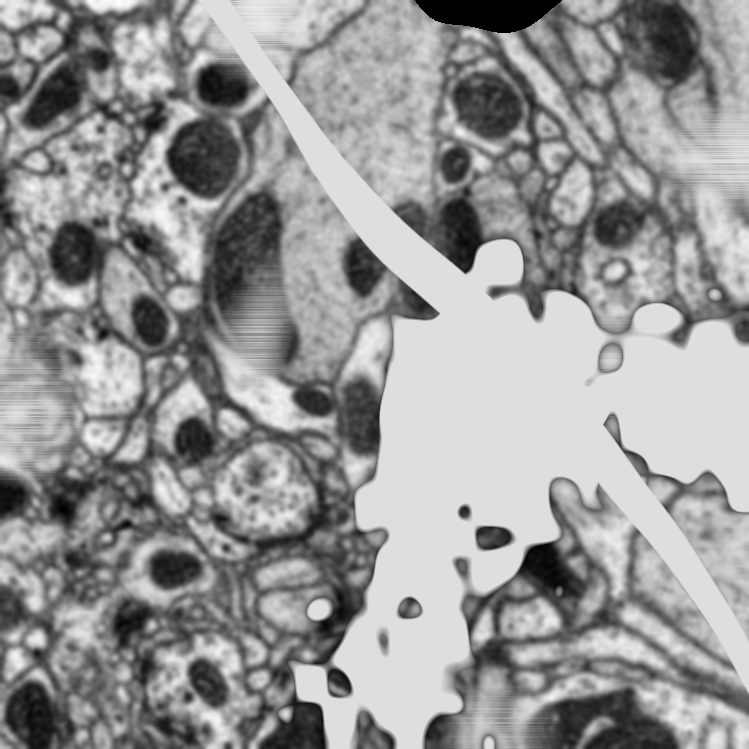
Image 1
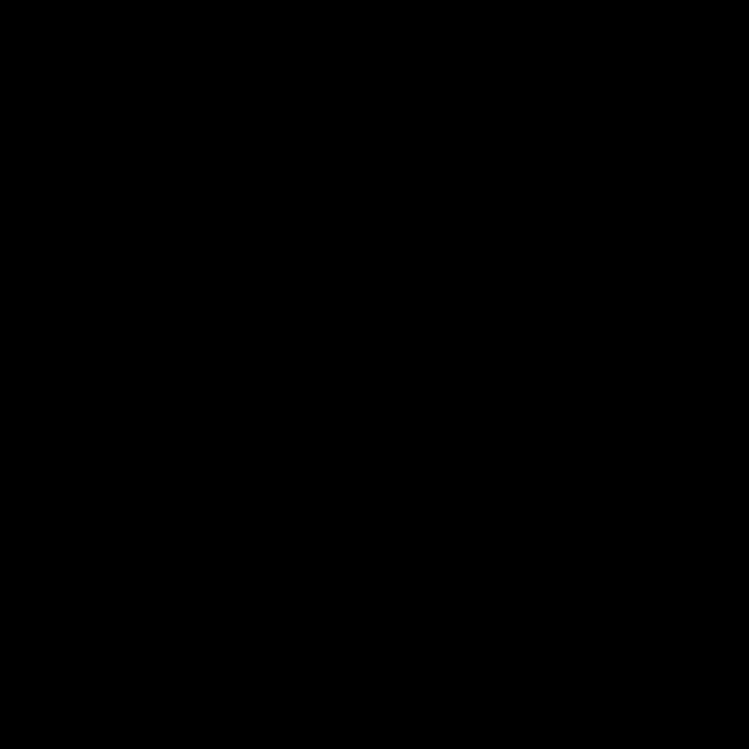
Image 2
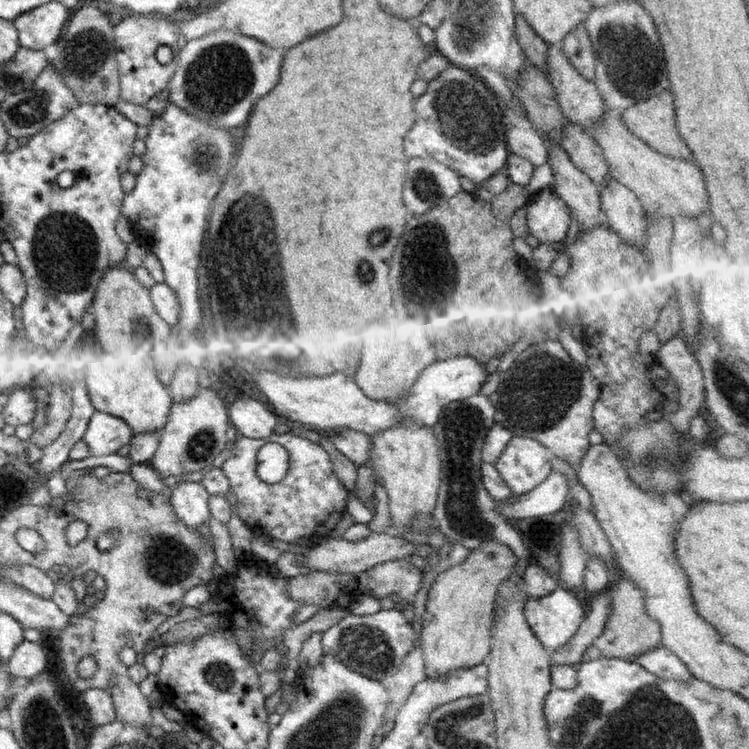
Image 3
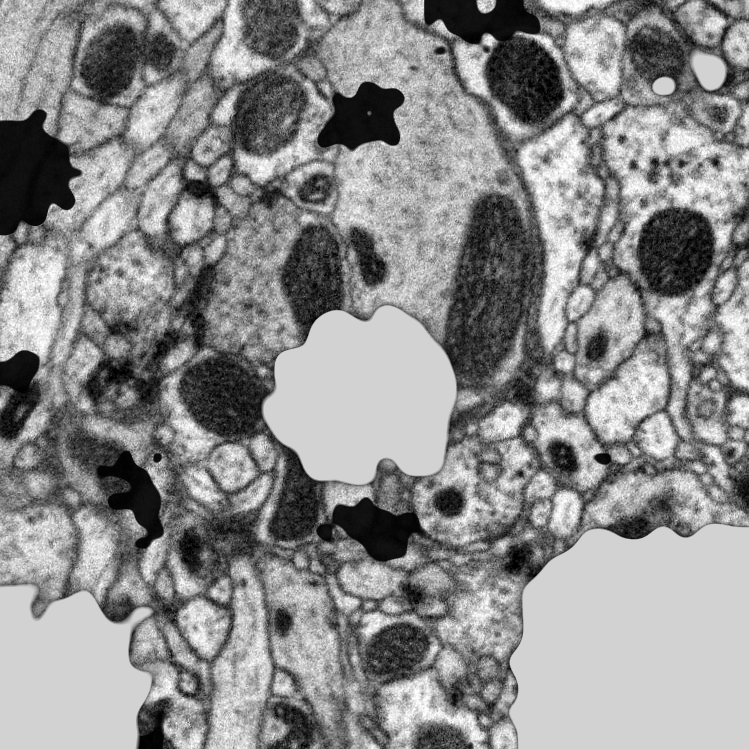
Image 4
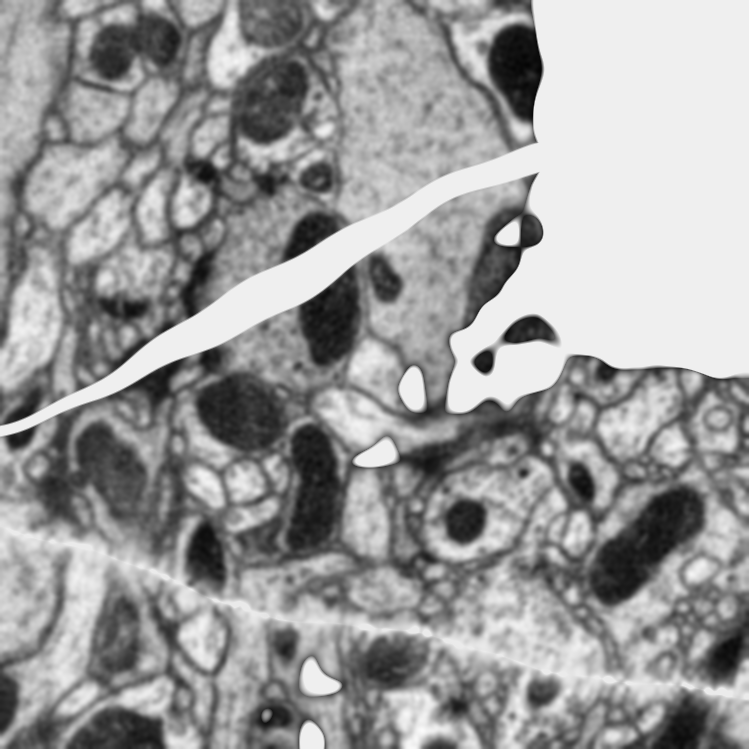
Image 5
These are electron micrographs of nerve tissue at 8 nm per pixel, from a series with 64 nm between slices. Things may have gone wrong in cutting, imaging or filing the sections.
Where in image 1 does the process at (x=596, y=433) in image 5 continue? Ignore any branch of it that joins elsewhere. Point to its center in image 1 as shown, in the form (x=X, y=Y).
(x=108, y=375)

